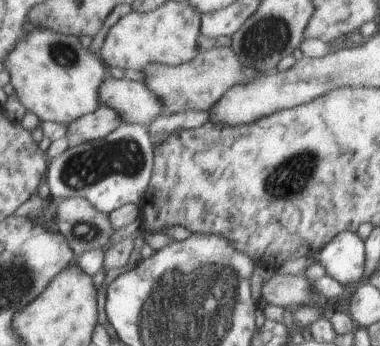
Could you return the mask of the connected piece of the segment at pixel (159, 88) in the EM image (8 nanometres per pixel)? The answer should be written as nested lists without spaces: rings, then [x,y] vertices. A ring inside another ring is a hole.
[[[217,47],[211,50],[200,50],[192,60],[178,64],[178,66],[164,66],[161,64],[150,64],[146,66],[142,73],[144,80],[142,82],[162,100],[164,104],[164,114],[178,114],[186,106],[206,112],[210,109],[229,88],[238,84],[246,84],[255,77],[259,77],[257,68],[252,66],[242,66],[238,64],[238,56],[230,47]]]

